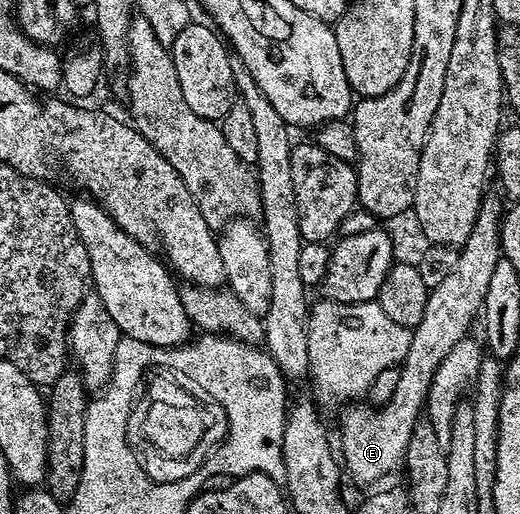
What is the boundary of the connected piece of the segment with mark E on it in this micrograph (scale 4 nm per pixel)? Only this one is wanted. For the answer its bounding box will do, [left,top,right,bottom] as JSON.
[339,197,503,487]

